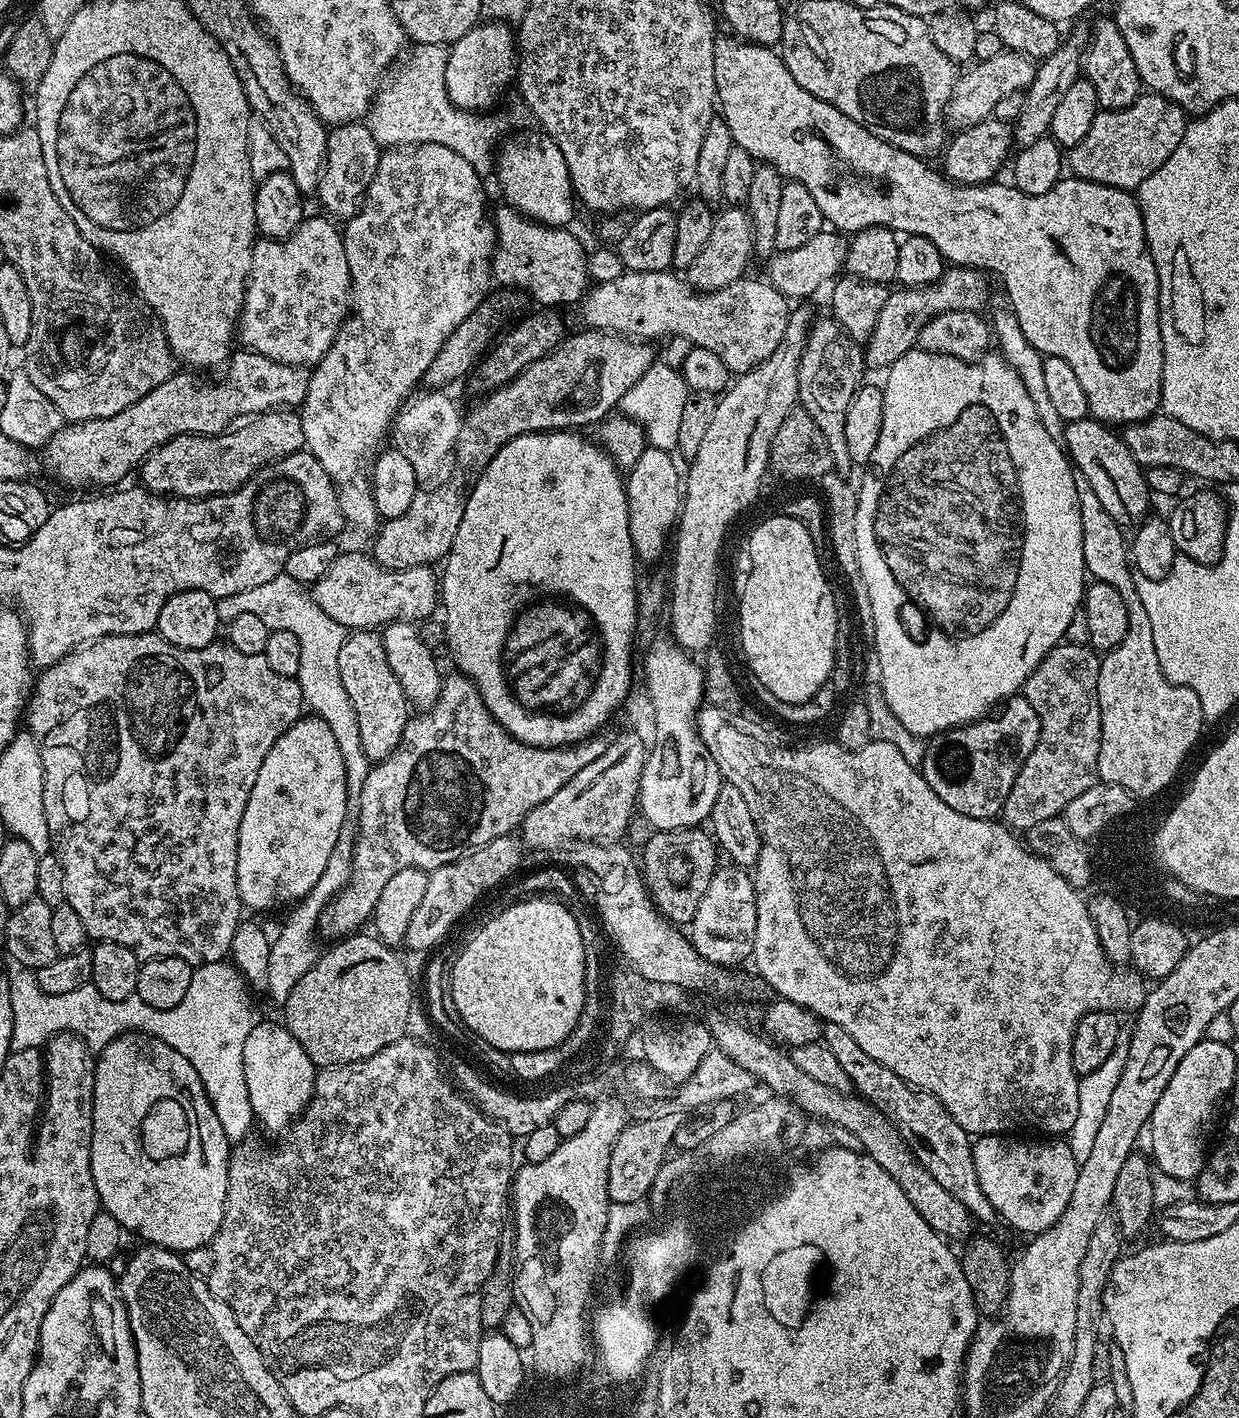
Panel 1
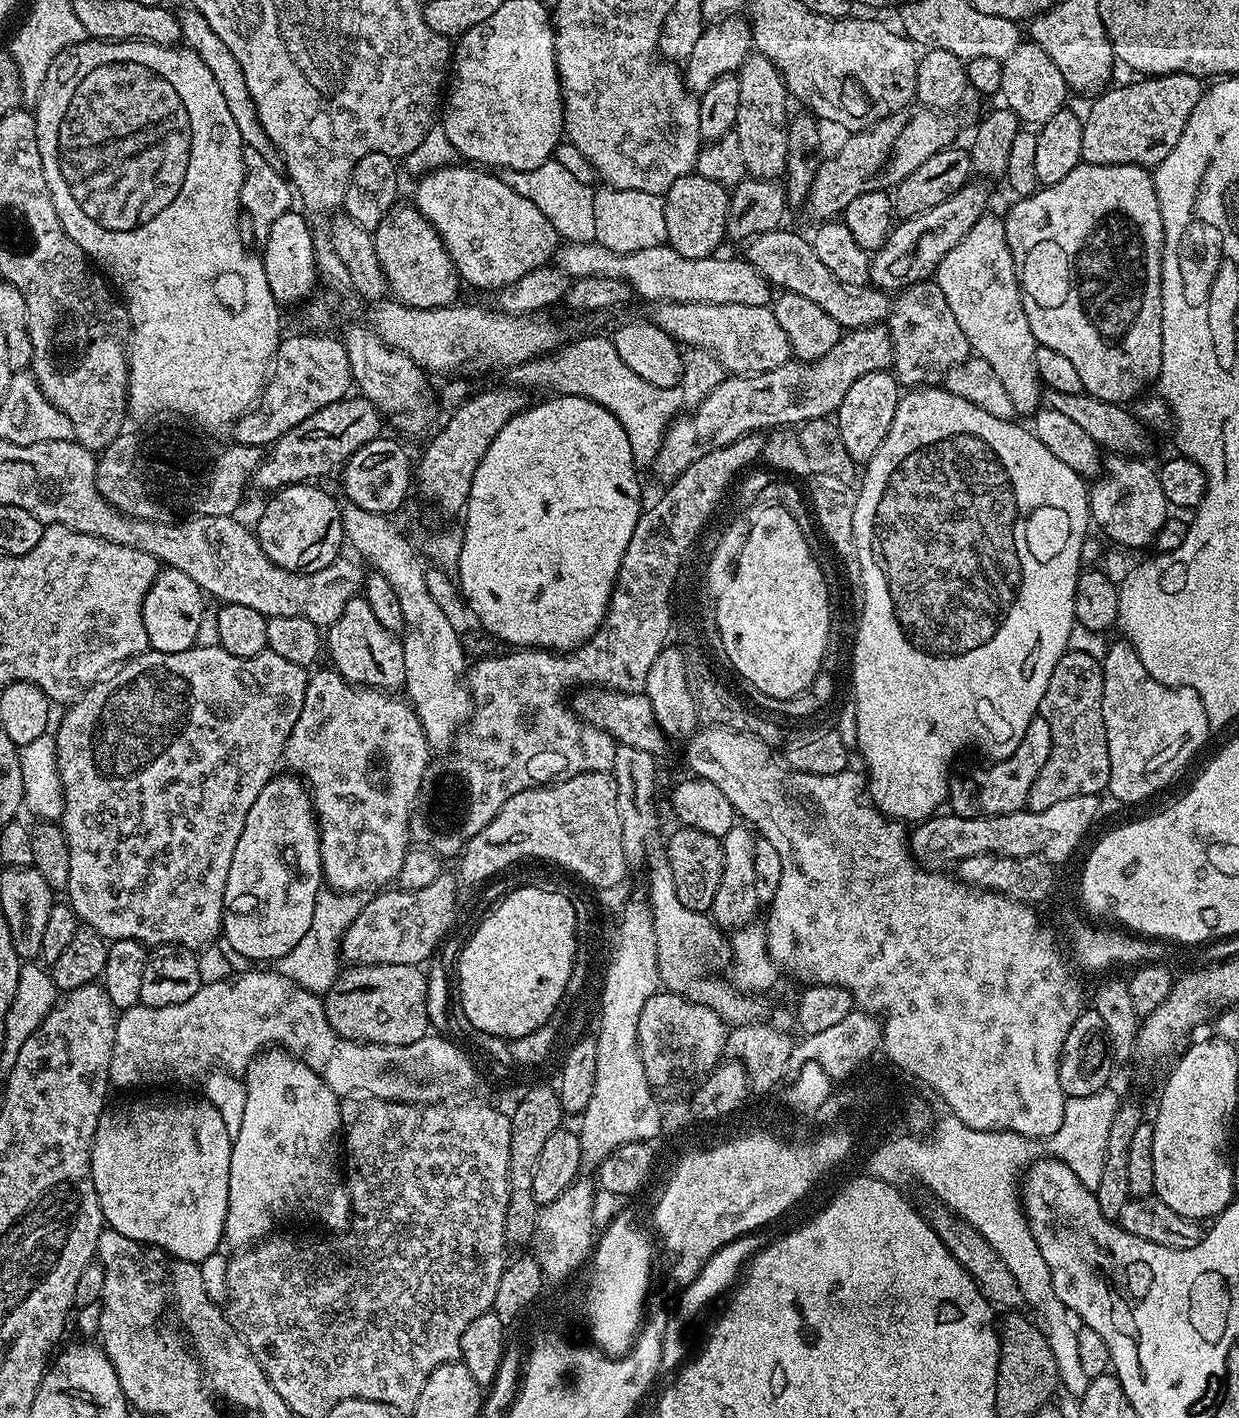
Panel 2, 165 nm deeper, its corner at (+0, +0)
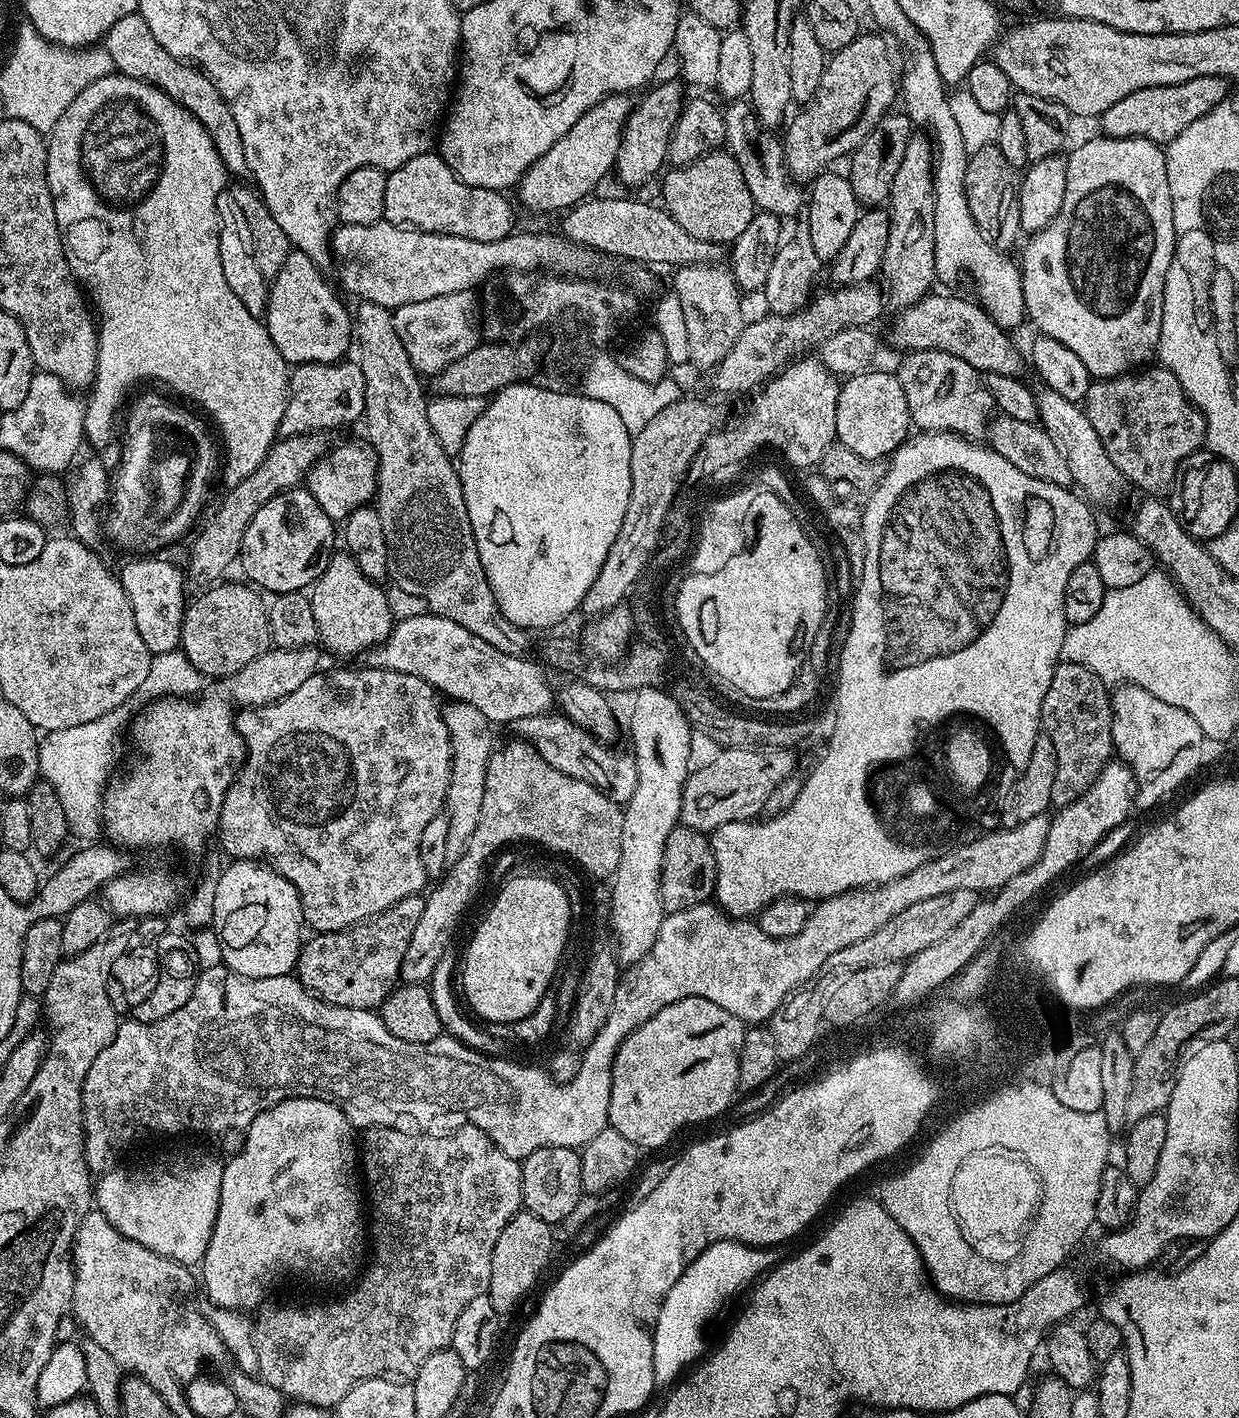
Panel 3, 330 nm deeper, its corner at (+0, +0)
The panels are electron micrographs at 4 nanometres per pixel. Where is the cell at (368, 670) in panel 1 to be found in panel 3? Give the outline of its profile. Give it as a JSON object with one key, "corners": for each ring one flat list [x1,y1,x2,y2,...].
{"corners":[[350,554,333,555,310,589,318,640,336,656,363,657,388,637,394,623,388,596,377,581,366,578]]}

